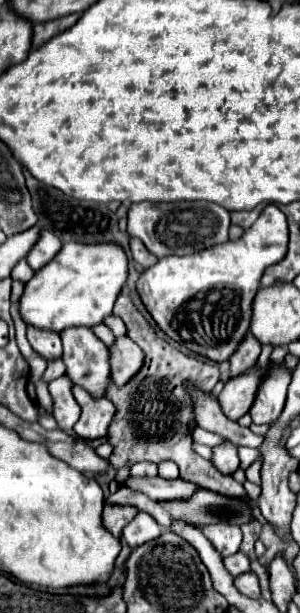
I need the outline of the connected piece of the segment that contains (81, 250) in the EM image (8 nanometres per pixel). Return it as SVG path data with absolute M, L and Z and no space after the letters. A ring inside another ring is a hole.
M66 242L62 250L26 284L20 298L20 314L26 324L62 332L70 326L96 326L112 314L112 306L128 278L128 258L116 242L86 246Z

